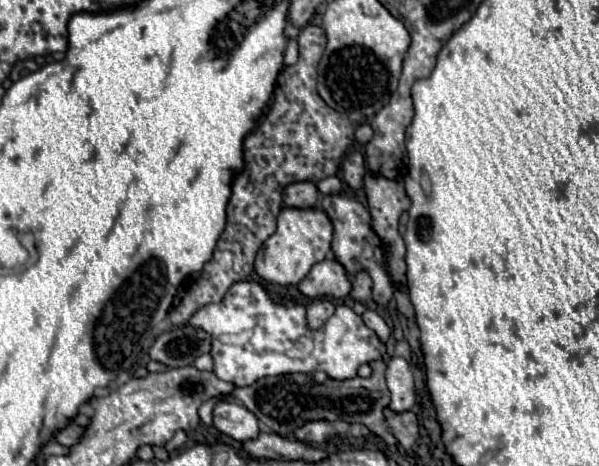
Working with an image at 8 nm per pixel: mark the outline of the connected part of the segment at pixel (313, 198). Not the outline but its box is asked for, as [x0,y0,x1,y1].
[283,181,319,209]

